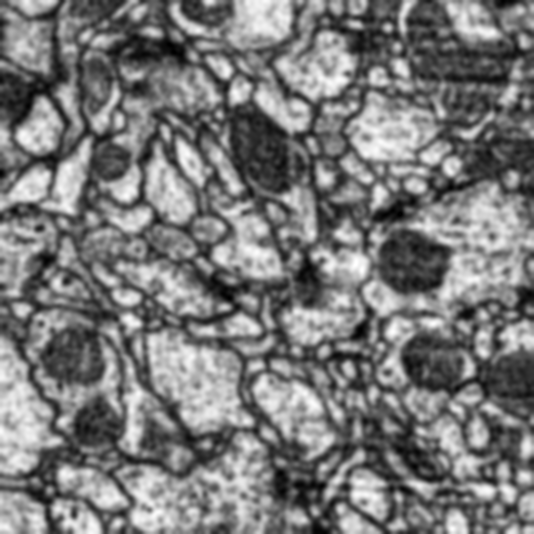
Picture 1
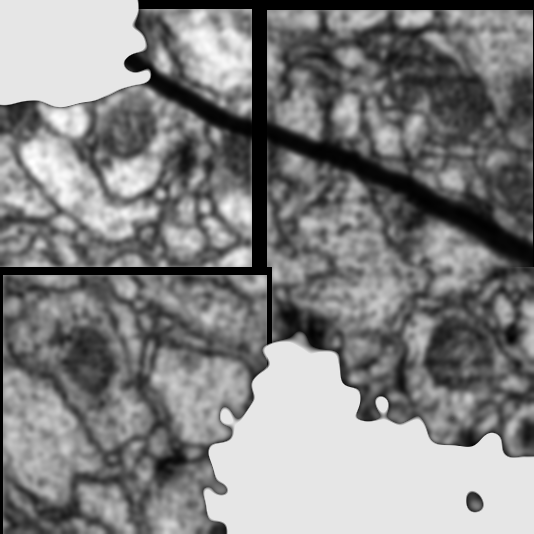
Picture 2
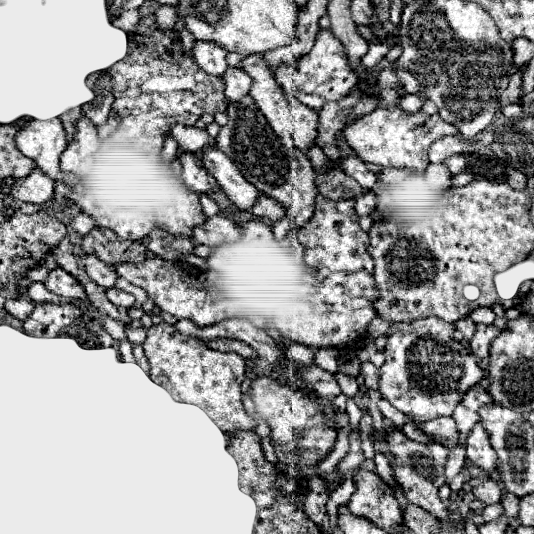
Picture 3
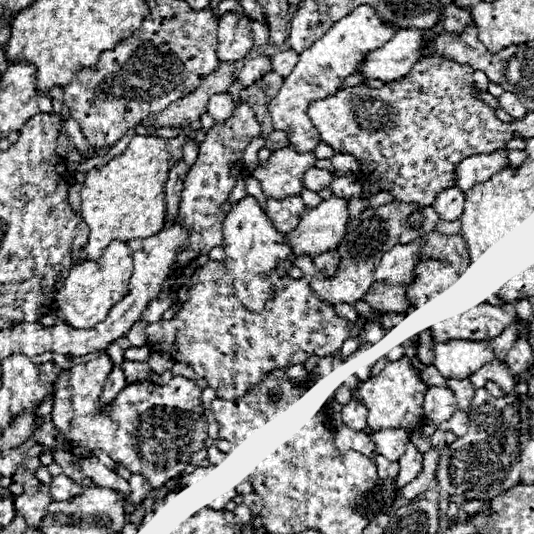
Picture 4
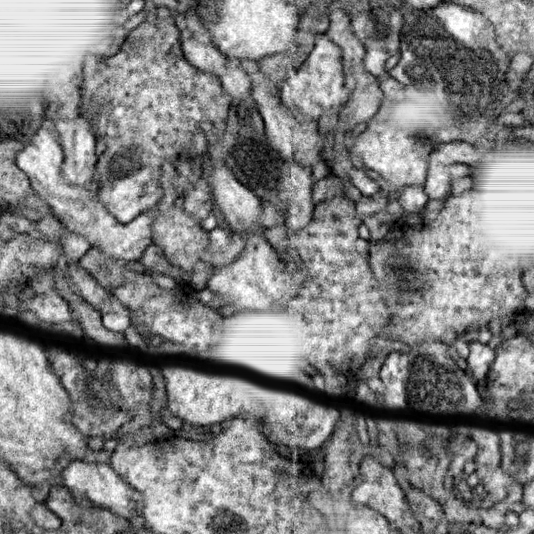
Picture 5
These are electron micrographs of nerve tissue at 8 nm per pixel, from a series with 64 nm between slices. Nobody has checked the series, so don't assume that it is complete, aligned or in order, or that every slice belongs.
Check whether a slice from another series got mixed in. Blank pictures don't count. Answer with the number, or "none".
none

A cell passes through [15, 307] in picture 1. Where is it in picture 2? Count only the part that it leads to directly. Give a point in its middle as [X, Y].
[11, 307]

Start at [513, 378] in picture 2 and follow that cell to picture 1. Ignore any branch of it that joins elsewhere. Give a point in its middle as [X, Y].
[471, 395]

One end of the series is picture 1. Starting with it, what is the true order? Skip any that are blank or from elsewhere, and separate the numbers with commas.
1, 3, 5, 4, 2

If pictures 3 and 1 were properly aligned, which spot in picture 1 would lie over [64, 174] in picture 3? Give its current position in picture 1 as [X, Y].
[64, 174]

